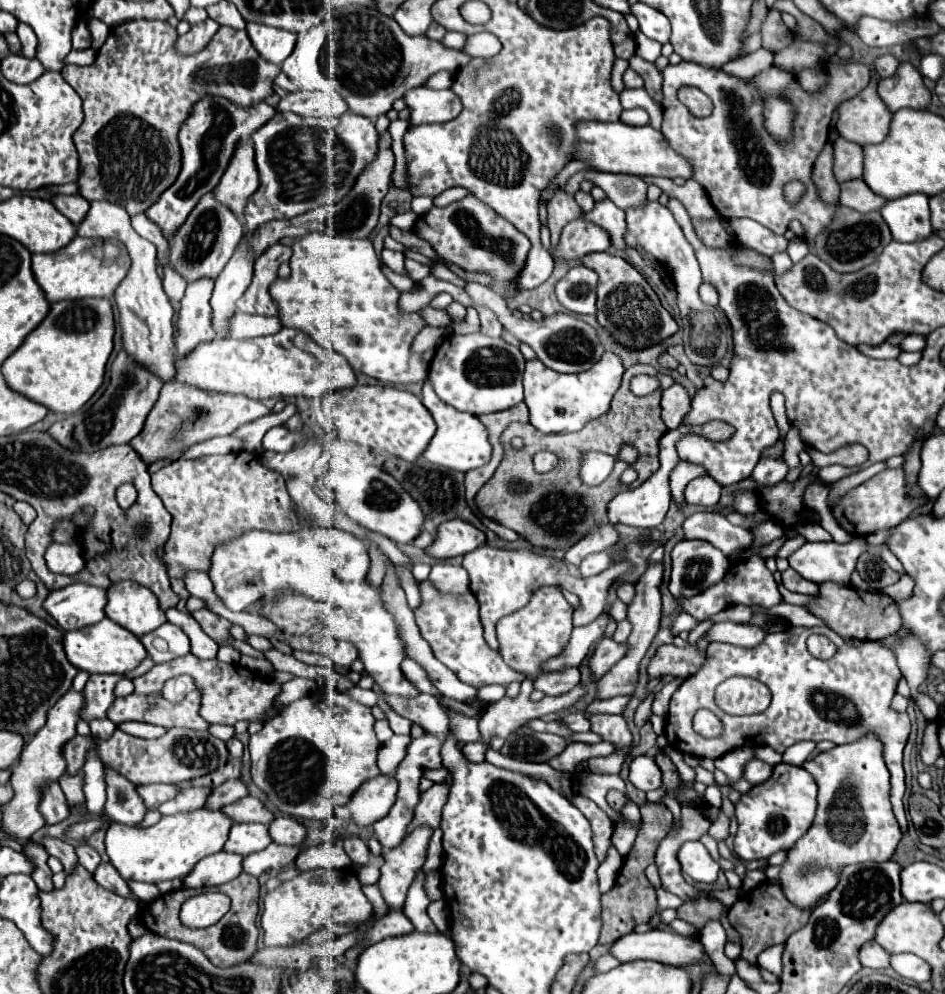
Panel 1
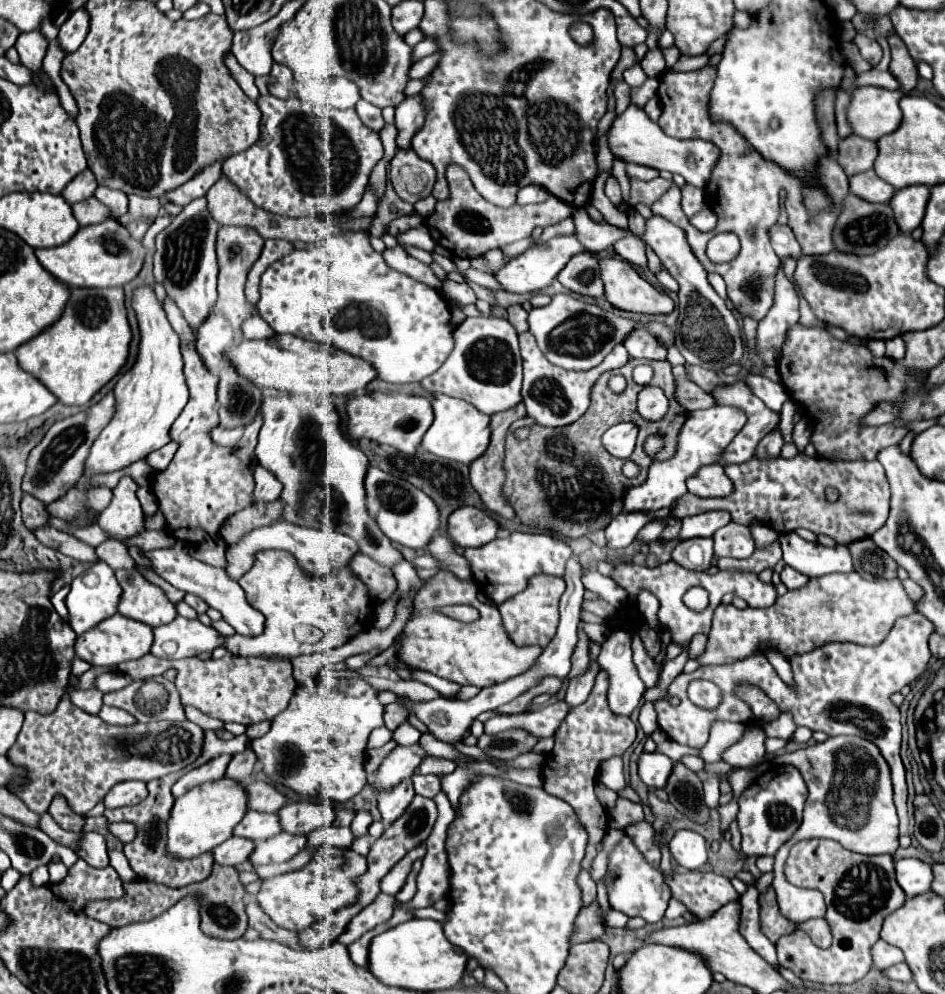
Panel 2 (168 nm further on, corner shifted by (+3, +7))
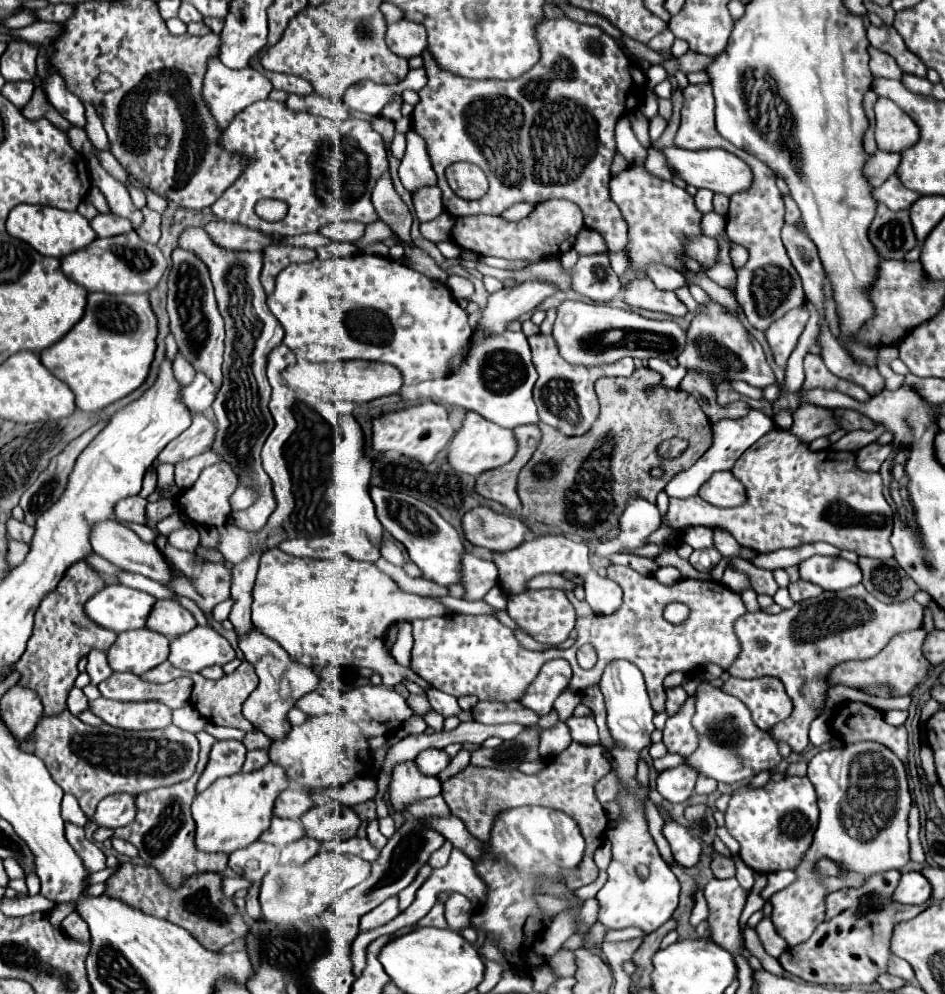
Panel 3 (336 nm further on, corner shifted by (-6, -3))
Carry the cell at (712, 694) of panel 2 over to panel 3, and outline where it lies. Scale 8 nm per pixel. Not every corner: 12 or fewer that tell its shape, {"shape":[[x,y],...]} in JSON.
{"shape":[[705,680],[687,764],[727,784],[783,760],[739,698]]}

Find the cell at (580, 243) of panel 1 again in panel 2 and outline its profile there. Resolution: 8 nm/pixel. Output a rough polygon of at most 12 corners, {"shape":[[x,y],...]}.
{"shape":[[576,236],[550,238],[512,258],[504,292],[538,292],[582,252]]}

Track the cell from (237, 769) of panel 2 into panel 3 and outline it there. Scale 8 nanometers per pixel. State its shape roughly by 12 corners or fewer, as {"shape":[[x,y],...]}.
{"shape":[[265,750],[247,752],[243,772],[255,772],[267,766]]}

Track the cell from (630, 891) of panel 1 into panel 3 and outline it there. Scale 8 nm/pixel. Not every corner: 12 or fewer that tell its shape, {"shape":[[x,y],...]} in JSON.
{"shape":[[559,950],[549,958],[555,974],[575,976],[575,956],[571,950]]}

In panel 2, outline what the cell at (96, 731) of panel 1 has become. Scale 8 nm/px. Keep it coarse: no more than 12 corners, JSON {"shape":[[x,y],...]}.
{"shape":[[70,676],[66,696],[88,714],[102,708],[102,692],[74,688],[78,678]]}

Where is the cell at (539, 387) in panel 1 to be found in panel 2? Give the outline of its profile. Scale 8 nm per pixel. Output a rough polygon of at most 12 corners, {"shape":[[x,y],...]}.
{"shape":[[520,334],[522,398],[542,426],[568,426],[590,404],[602,372],[622,368],[618,344],[586,372],[556,368]]}

